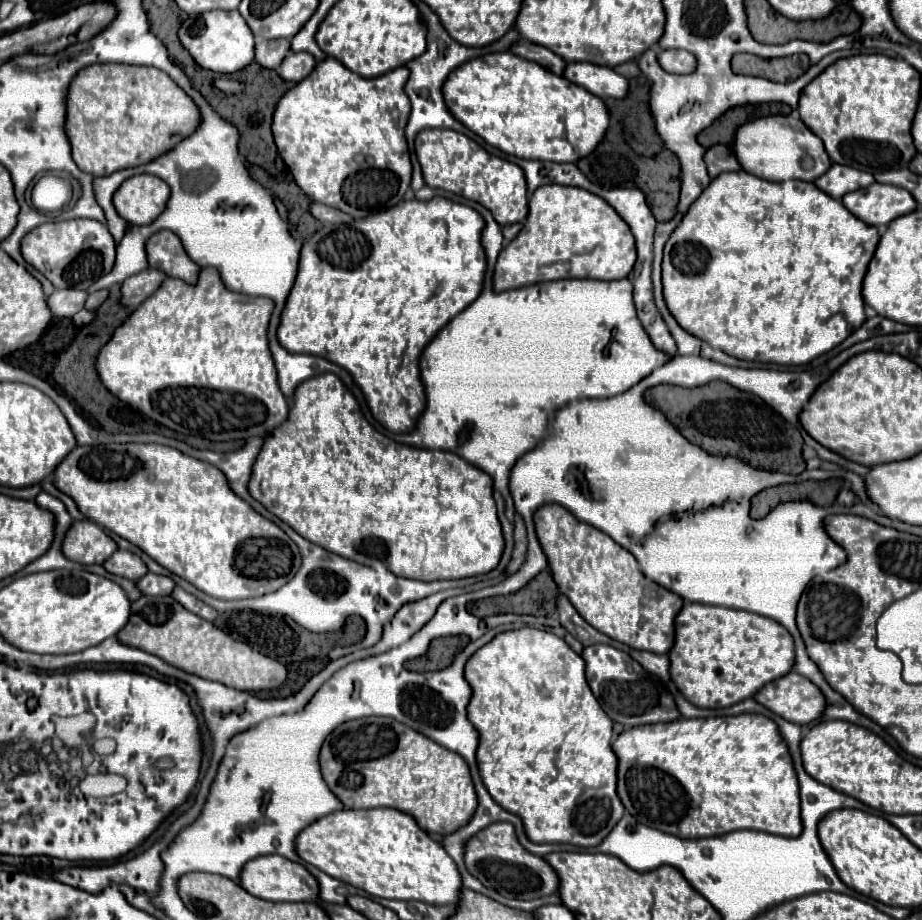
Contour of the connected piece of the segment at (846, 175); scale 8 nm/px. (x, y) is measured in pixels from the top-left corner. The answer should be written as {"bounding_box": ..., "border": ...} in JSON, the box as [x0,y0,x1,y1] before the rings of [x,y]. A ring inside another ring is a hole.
{"bounding_box":[815,163,875,199],"border":[[[833,163],[831,169],[815,181],[815,185],[827,195],[831,195],[833,199],[841,199],[843,195],[857,191],[857,189],[865,189],[873,183],[875,183],[875,177],[871,173],[863,173],[853,167],[845,167],[837,163]]]}

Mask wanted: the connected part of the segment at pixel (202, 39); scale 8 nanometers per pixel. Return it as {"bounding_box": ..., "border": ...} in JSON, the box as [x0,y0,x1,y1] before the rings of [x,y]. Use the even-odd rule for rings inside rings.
{"bounding_box":[179,11,255,73],"border":[[[207,11],[191,21],[185,19],[179,29],[179,39],[183,47],[191,53],[191,57],[205,69],[211,69],[215,73],[235,73],[247,67],[255,53],[255,39],[249,25],[245,25],[245,19],[237,11]]]}

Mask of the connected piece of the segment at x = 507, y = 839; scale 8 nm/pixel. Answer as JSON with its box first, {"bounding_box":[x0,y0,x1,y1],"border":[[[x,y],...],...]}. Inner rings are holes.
{"bounding_box":[465,823,559,899],"border":[[[493,823],[487,829],[479,831],[465,849],[467,871],[473,873],[485,887],[499,891],[509,899],[537,899],[559,893],[559,875],[553,867],[539,855],[525,851],[517,841],[515,829],[511,823]]]}

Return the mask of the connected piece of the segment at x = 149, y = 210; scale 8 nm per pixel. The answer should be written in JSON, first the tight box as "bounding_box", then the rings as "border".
{"bounding_box":[113,175,171,225],"border":[[[135,175],[115,193],[113,205],[129,225],[149,225],[163,211],[171,197],[171,187],[155,175]]]}

